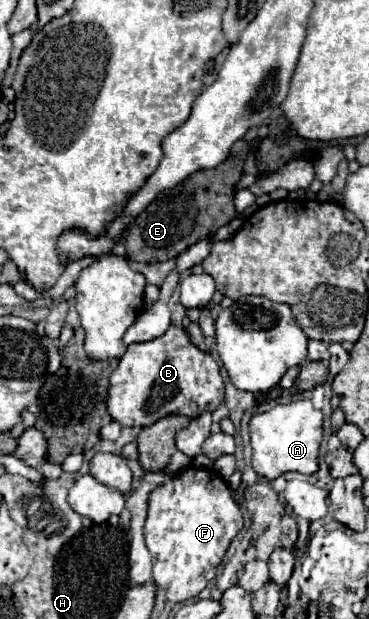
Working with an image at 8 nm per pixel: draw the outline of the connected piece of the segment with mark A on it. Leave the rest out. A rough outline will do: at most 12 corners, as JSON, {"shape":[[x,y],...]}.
{"shape":[[310,399],[250,421],[252,467],[318,471],[324,415]]}

